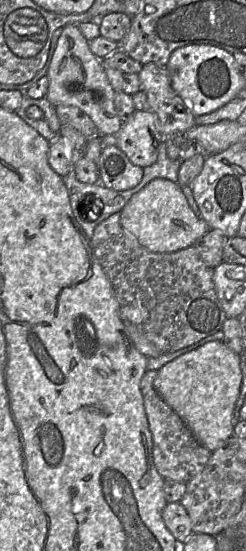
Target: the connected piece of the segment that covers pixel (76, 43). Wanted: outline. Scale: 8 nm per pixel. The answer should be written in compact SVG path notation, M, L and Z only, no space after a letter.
M78 26L63 27L48 67L46 98L55 107L67 105L79 108L92 119L101 135L115 135L123 124L114 108L116 92L105 74L101 60L92 53L88 42Z

